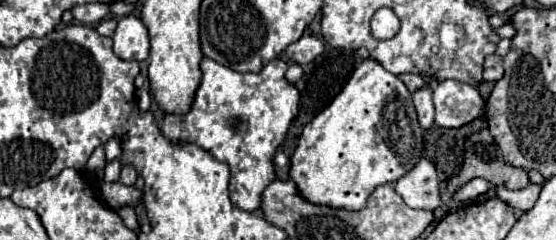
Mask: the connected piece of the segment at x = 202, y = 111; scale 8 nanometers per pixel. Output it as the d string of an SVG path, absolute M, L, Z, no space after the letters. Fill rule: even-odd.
M204 58L200 62L202 68L202 82L192 98L192 106L184 114L164 114L162 122L162 134L170 140L186 140L194 142L200 148L208 150L214 158L220 162L226 162L230 166L230 202L246 212L260 210L262 206L262 192L270 182L276 180L274 172L274 154L278 146L284 142L286 132L292 124L292 120L298 114L298 90L292 86L286 78L284 72L288 68L286 60L272 60L268 62L260 72L246 72L240 74L232 68L226 68L210 58Z

